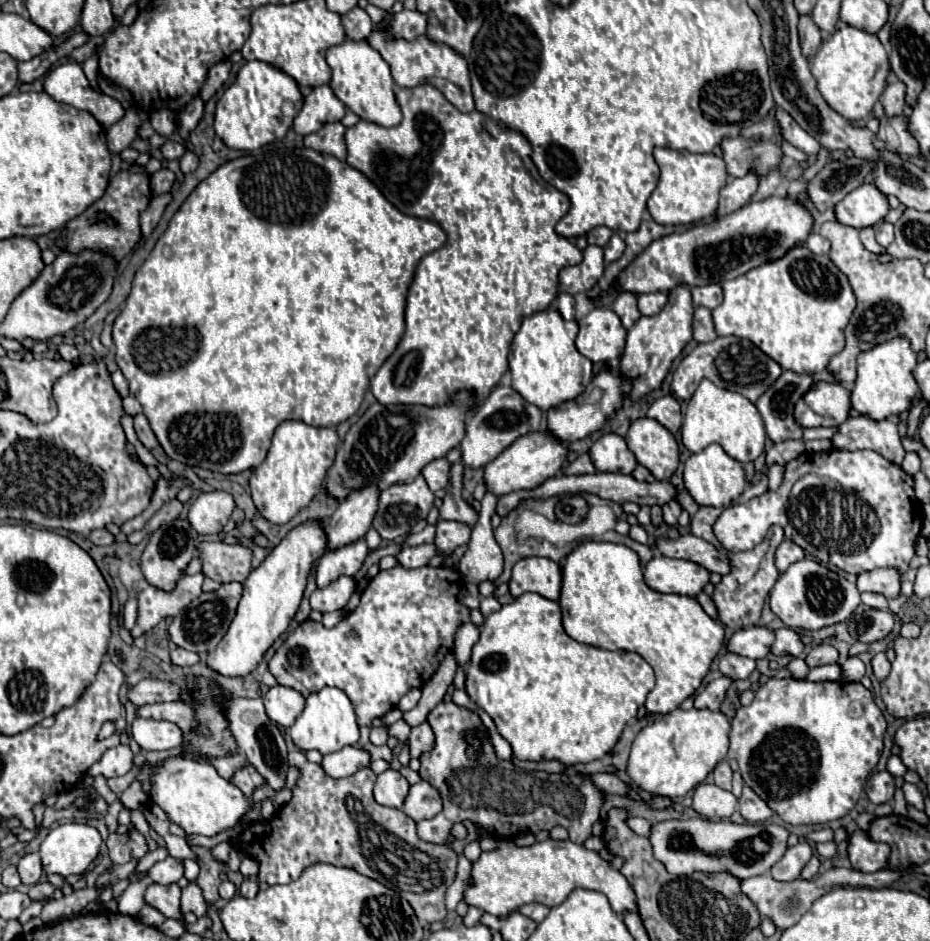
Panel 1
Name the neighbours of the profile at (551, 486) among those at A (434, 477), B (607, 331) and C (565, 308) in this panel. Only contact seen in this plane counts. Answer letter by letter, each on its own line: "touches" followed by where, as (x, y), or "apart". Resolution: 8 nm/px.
A: apart
B: apart
C: apart

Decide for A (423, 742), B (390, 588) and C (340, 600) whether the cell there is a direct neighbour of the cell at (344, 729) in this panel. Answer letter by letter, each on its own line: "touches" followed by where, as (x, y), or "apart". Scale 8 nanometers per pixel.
A: apart
B: touches (346, 696)
C: apart

